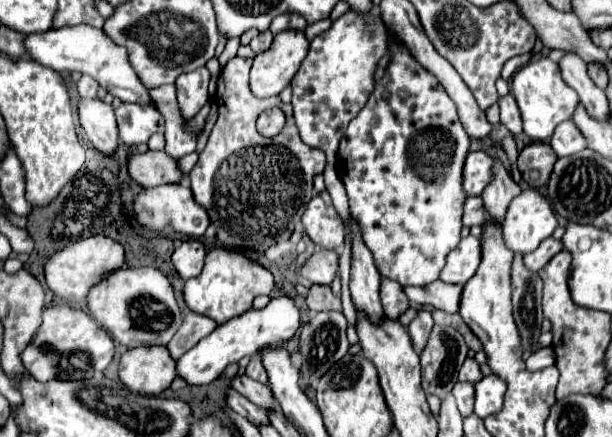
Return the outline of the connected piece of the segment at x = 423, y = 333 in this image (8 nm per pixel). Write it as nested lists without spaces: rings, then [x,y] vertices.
[[[421,311],[419,317],[417,317],[417,319],[411,323],[411,327],[409,327],[409,337],[411,337],[413,349],[415,349],[417,353],[421,353],[423,347],[427,345],[427,339],[429,339],[429,335],[431,335],[431,329],[433,329],[433,317],[431,317],[429,313]]]

